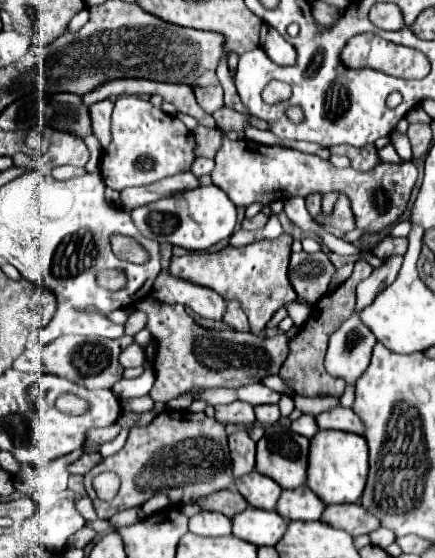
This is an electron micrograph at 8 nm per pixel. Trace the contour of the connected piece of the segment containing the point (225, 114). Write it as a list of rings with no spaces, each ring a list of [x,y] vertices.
[[[221,107],[213,113],[215,121],[217,121],[217,127],[223,129],[225,133],[245,133],[245,127],[247,125],[253,125],[257,129],[263,129],[263,131],[269,131],[269,123],[265,123],[263,119],[257,119],[257,117],[249,117],[249,115],[243,115],[235,109],[229,109],[229,107]]]

